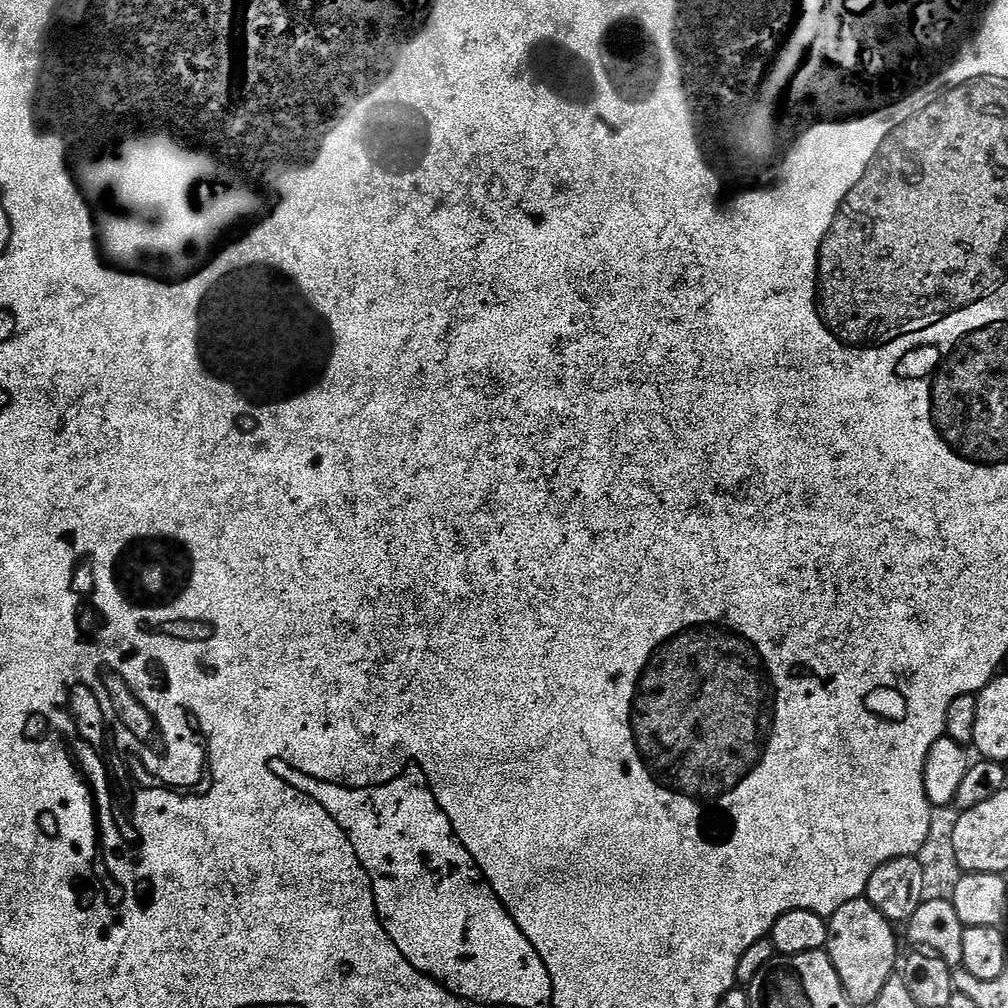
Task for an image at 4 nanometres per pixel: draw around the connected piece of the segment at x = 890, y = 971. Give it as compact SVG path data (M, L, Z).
M866 898L846 902L828 920L826 951L853 1006L875 1005L882 986L897 971L896 932L892 928L895 928L893 921L885 918Z

